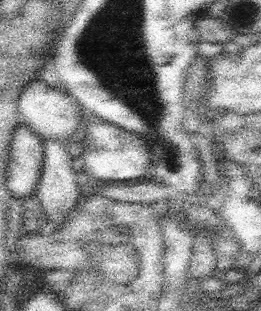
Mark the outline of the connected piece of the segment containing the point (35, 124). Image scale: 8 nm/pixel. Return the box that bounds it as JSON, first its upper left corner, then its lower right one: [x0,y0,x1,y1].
[18,79,82,143]

